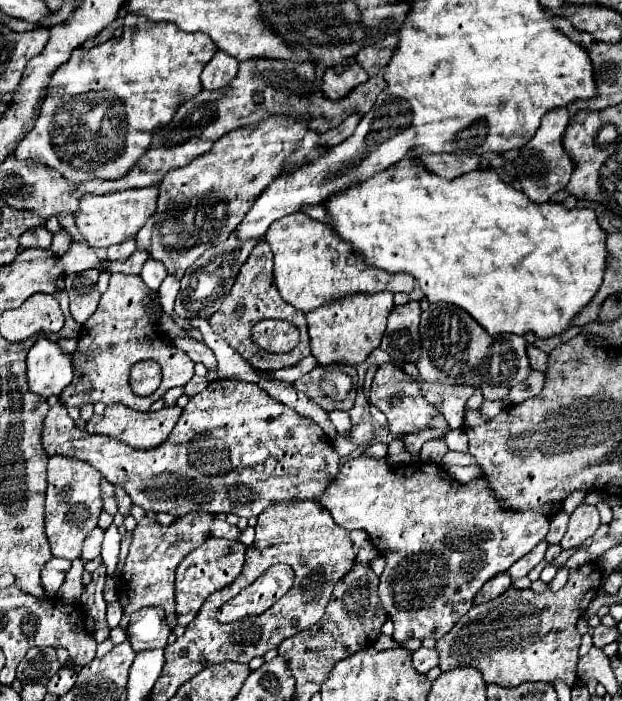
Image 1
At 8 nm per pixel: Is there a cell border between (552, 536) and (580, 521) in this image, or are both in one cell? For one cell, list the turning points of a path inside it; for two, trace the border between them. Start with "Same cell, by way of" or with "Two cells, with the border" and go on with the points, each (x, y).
Two cells, with the border (559, 544), (561, 542), (561, 539), (563, 538), (563, 535), (566, 533), (570, 515)

